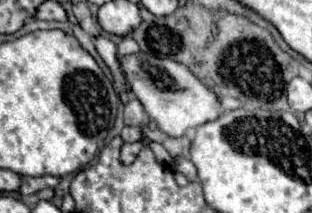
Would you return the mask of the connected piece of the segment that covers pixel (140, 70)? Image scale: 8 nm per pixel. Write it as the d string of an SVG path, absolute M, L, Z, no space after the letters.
M136 52L128 56L120 56L120 66L126 78L126 84L134 92L134 96L142 102L148 116L158 124L158 128L168 136L184 136L186 130L196 128L208 120L220 116L220 104L216 94L208 90L184 64L160 58L156 54Z

